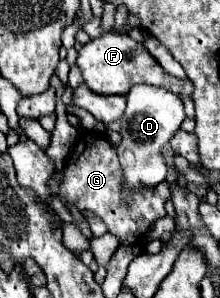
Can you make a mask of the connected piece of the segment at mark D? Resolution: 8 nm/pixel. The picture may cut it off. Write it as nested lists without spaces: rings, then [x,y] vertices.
[[[134,86],[126,94],[128,106],[124,116],[120,118],[122,124],[122,142],[116,148],[120,166],[124,170],[124,186],[128,192],[124,194],[124,200],[130,202],[130,190],[136,186],[156,186],[166,178],[168,166],[164,158],[160,156],[162,144],[168,144],[170,138],[180,130],[182,120],[186,118],[184,114],[184,104],[182,98],[162,90],[162,88],[150,88],[150,86]]]

